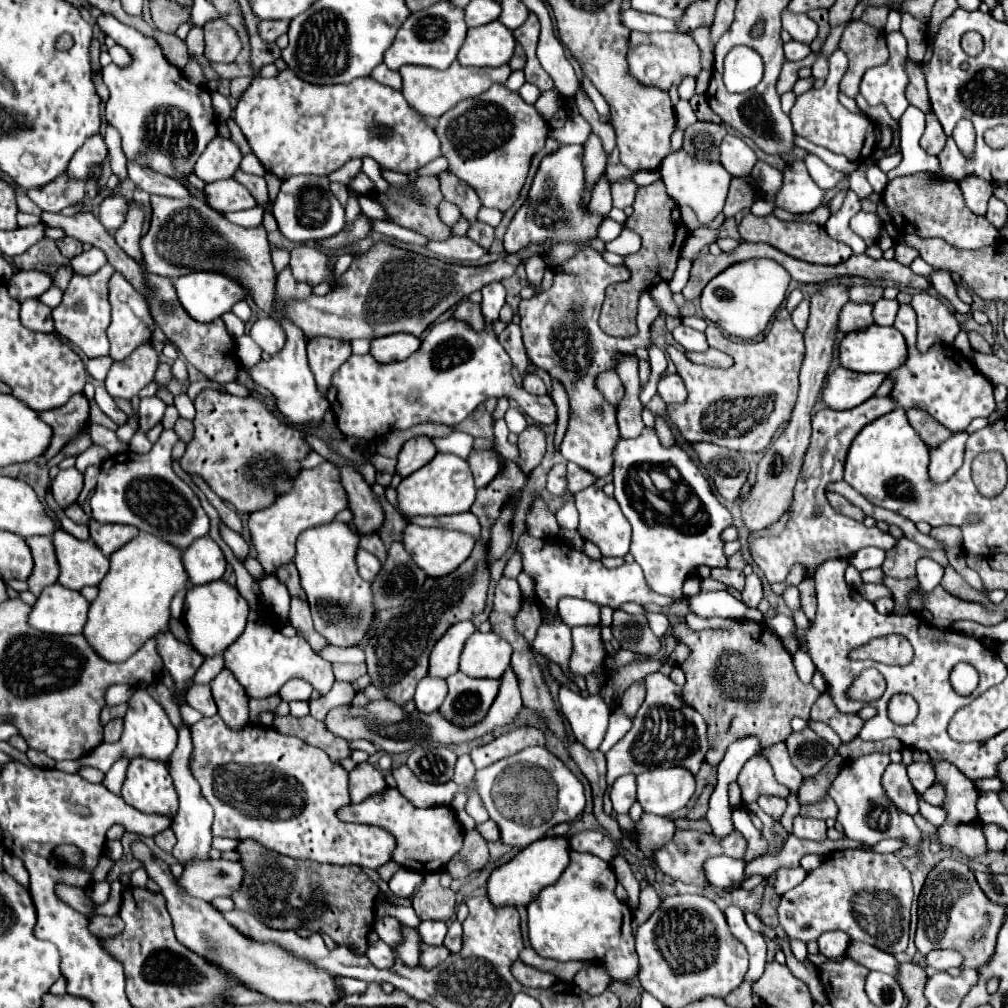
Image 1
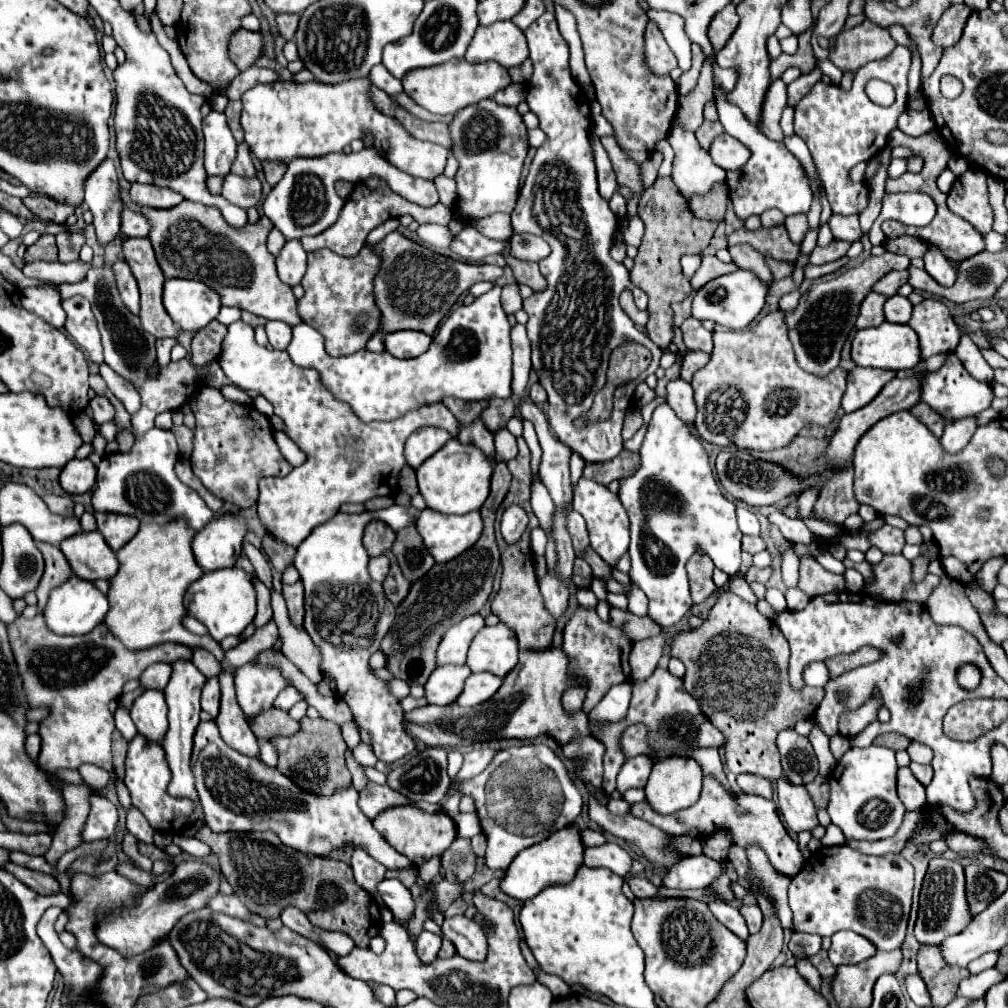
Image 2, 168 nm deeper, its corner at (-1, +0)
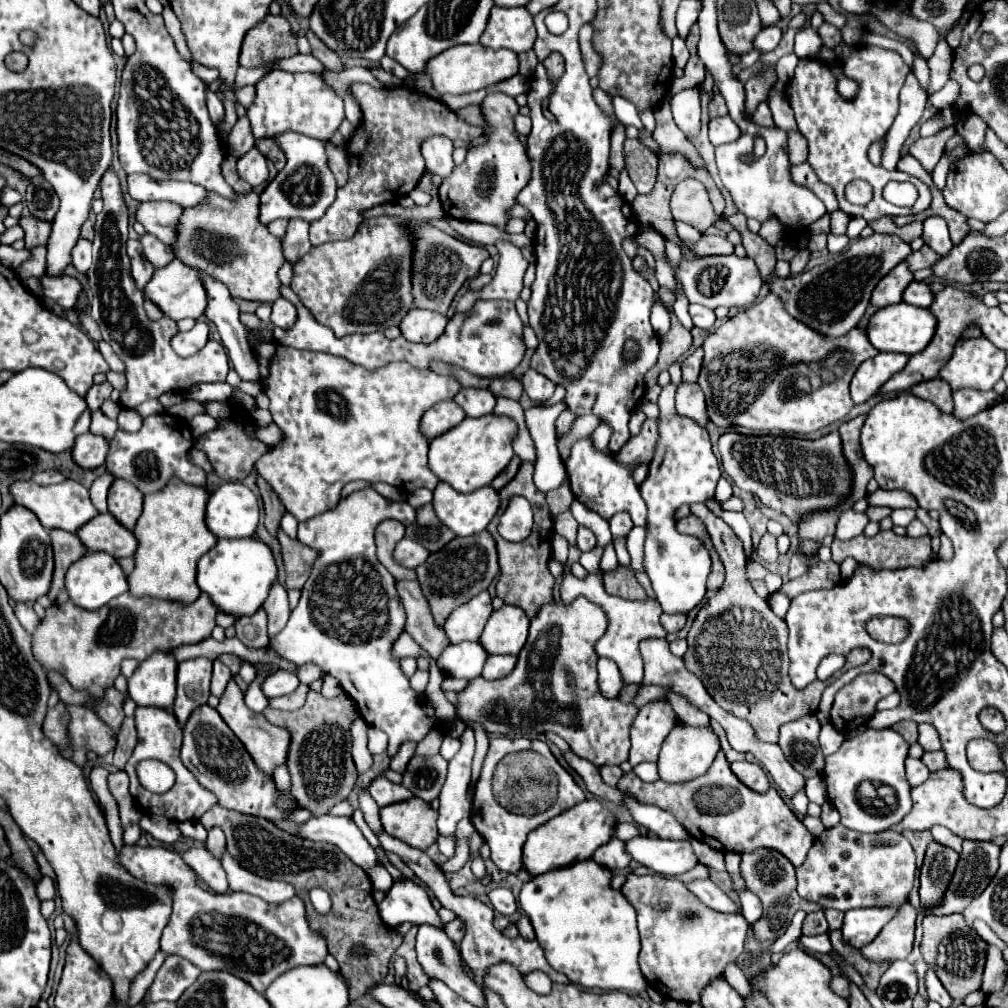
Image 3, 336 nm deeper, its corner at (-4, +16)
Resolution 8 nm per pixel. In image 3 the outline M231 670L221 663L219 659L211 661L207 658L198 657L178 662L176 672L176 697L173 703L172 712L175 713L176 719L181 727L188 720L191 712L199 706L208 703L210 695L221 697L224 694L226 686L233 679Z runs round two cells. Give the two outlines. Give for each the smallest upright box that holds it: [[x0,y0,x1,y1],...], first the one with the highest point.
[[172,657,213,727],[210,659,233,697]]

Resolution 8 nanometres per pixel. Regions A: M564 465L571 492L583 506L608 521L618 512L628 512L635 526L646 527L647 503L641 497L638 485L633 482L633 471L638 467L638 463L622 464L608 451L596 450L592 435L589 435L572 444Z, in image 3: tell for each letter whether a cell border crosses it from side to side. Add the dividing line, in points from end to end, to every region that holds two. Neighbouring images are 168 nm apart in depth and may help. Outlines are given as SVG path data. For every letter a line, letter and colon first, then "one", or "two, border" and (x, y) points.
A: one

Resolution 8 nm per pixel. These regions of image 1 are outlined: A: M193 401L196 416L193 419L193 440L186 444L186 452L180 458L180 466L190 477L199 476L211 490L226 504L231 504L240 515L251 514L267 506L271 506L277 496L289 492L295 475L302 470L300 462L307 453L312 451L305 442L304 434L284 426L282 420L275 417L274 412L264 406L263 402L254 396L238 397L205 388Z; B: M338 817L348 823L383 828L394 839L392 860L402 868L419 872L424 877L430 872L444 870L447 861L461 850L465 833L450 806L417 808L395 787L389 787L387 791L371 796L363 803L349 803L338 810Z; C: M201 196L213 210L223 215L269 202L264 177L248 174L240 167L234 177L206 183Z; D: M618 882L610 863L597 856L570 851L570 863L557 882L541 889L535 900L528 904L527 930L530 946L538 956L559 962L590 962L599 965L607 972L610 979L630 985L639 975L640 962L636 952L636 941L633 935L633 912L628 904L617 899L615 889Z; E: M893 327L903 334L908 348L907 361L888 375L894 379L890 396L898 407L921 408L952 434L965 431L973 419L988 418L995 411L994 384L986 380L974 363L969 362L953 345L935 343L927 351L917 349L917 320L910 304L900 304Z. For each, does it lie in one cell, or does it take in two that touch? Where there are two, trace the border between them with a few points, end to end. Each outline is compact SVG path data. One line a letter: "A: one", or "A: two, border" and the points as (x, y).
A: one
B: one
C: two, border (233, 177), (250, 193), (257, 204)
D: one
E: one

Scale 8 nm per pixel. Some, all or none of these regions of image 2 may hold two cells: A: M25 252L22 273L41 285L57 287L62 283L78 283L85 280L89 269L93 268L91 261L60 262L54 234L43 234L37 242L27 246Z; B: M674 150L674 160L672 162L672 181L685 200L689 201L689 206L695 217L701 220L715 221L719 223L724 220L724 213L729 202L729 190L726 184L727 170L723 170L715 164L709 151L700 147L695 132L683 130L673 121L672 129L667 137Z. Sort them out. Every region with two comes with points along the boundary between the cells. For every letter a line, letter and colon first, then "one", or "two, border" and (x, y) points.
A: two, border (58, 261), (35, 260), (25, 264)
B: two, border (725, 183), (719, 182), (705, 196), (694, 196), (689, 201)

